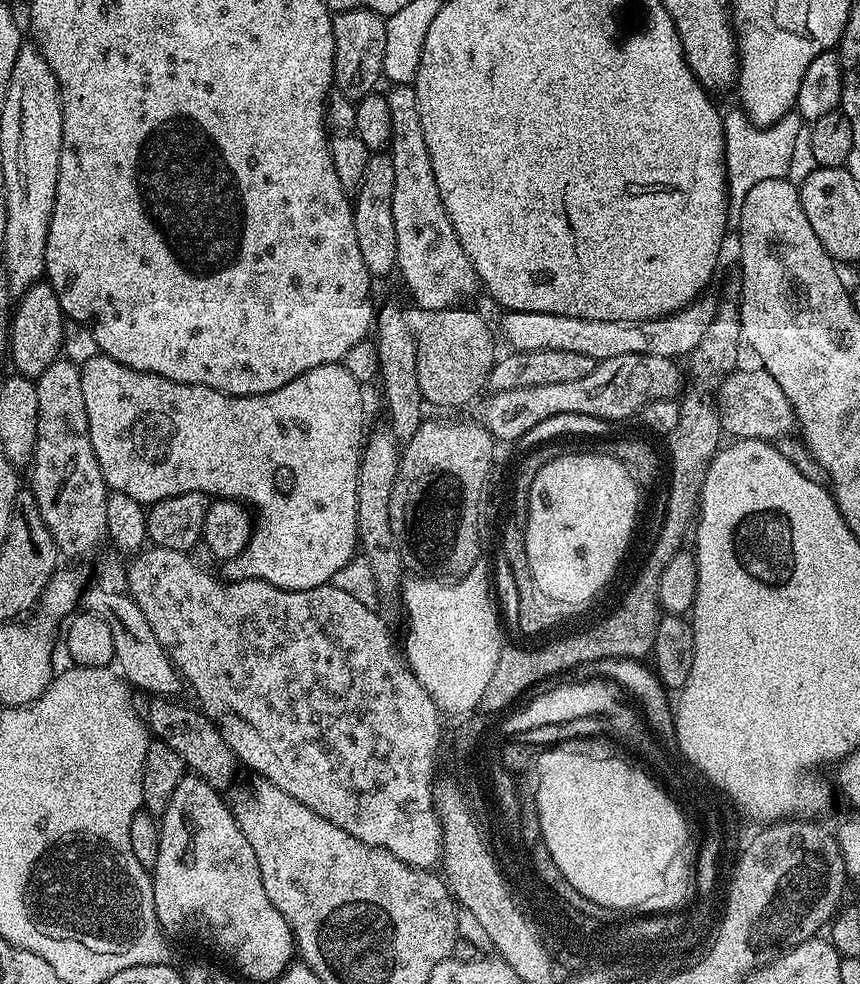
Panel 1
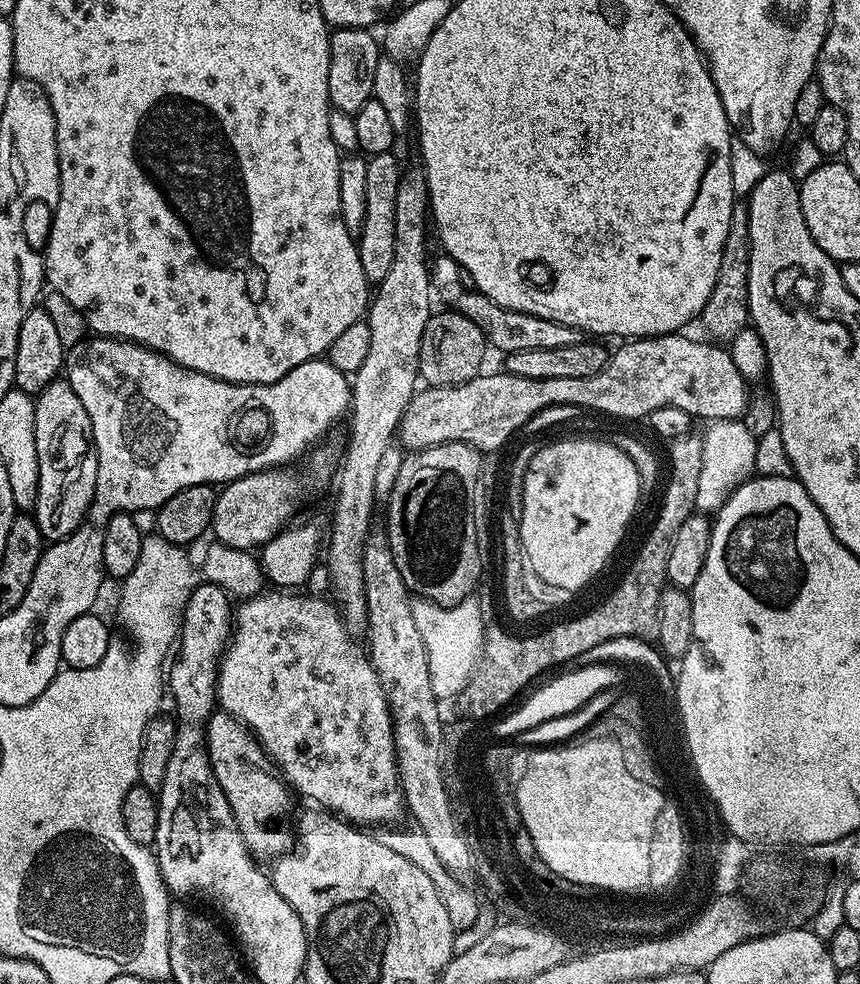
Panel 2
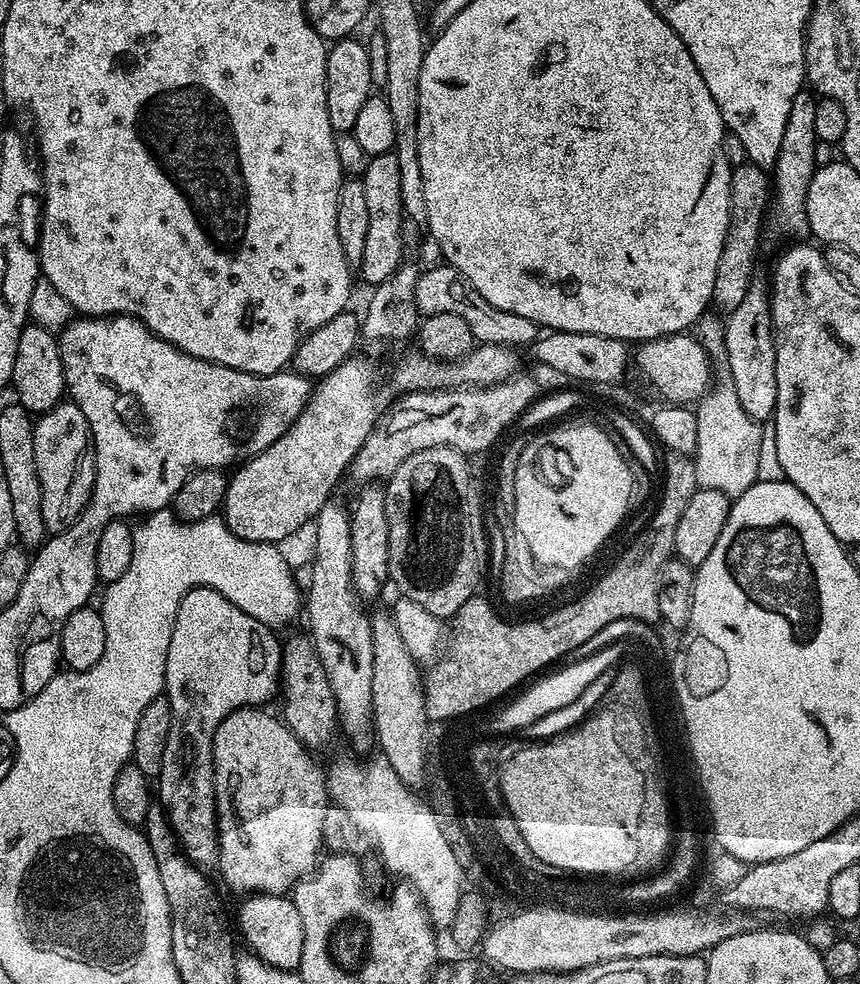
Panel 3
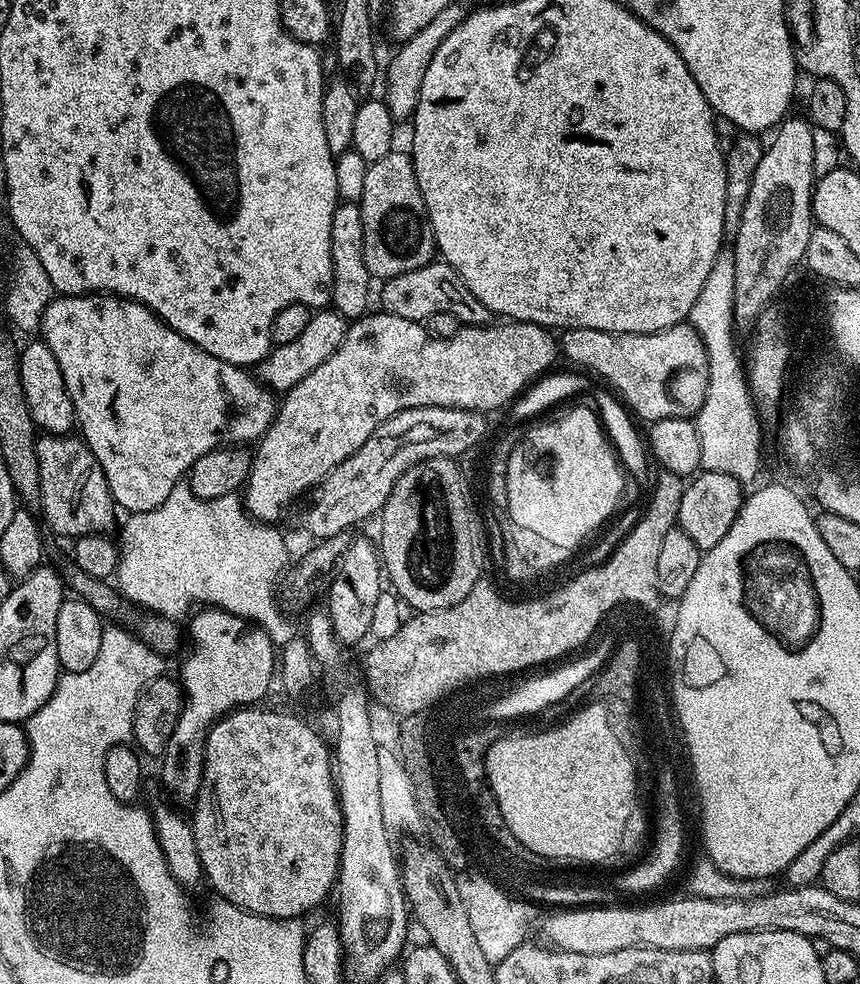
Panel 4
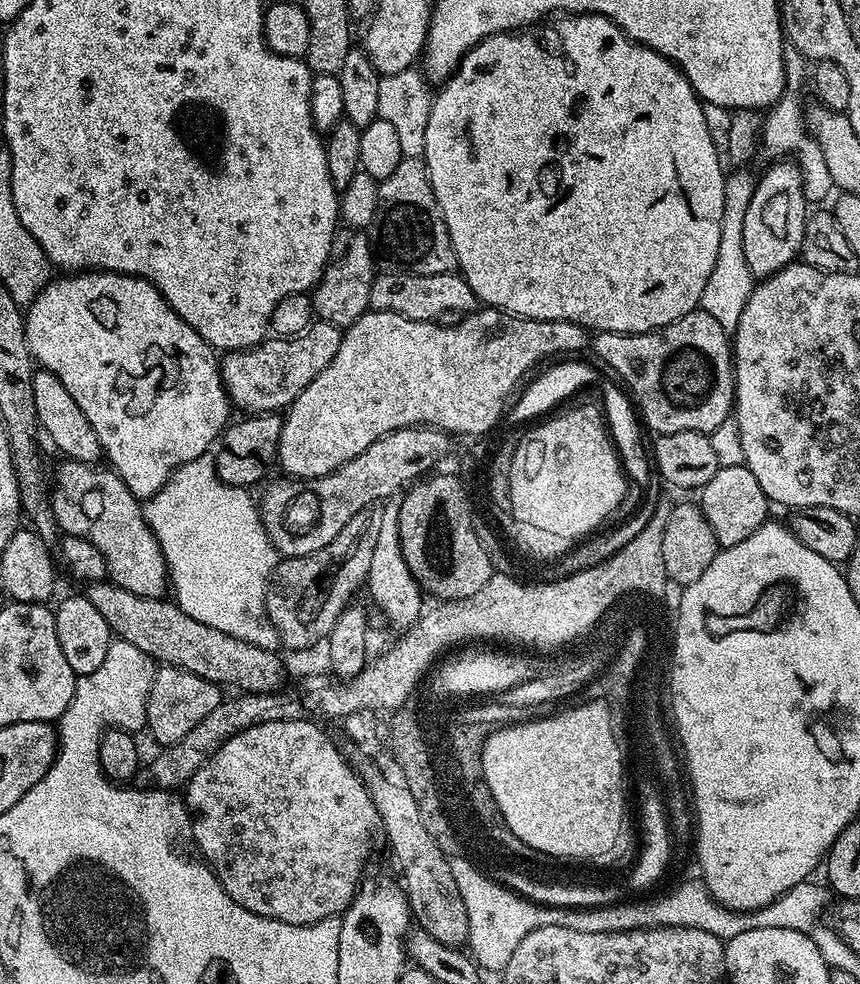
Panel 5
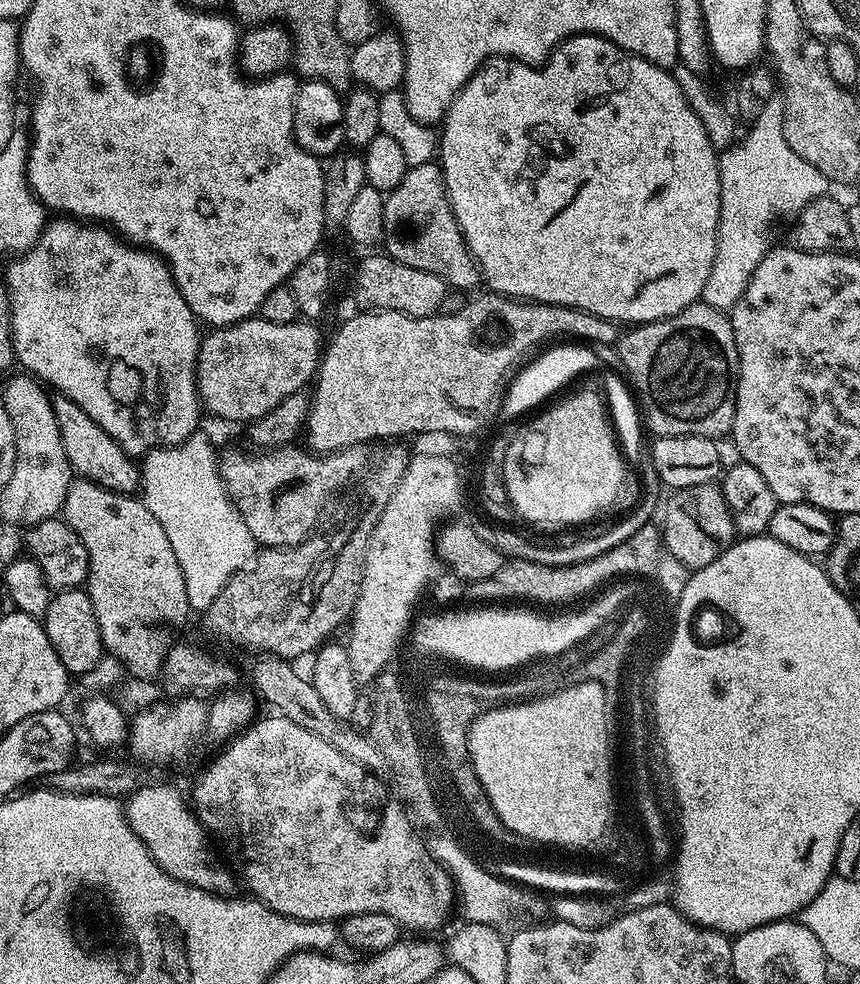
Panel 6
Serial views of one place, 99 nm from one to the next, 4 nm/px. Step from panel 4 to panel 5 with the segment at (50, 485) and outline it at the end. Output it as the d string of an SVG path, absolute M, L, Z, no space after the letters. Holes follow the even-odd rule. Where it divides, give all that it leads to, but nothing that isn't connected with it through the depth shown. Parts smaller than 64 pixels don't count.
M65 459L63 463L60 473L56 476L56 489L54 486L50 492L54 518L59 531L89 540L104 556L107 579L118 587L124 587L140 596L163 597L170 588L168 564L164 560L159 542L156 541L156 535L152 533L152 527L144 516L141 501L111 470L103 472L103 467L79 464L77 460Z

